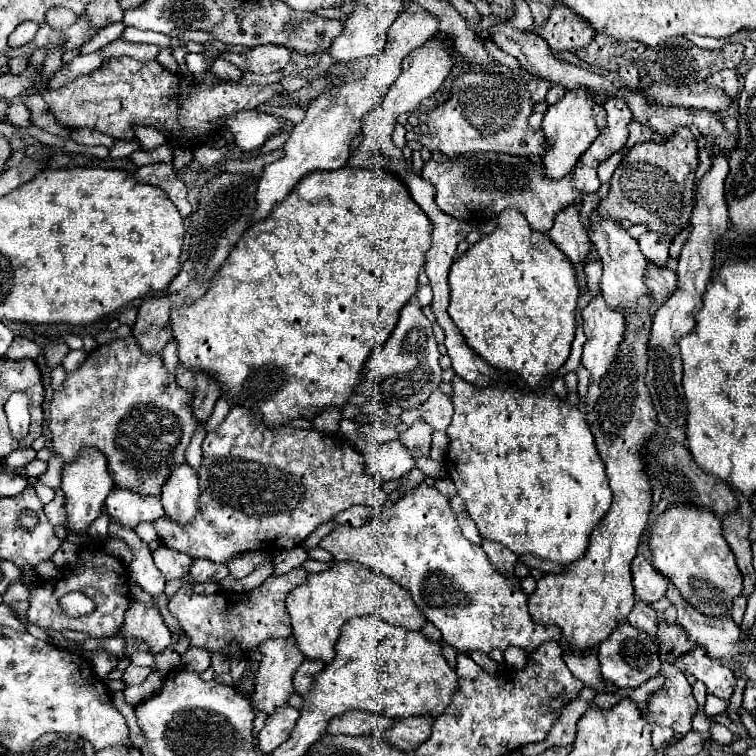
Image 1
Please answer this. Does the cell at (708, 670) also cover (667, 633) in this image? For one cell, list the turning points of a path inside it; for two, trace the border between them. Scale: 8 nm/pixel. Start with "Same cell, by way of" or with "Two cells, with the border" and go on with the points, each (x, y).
Two cells, with the border (673, 663), (677, 659), (681, 659), (683, 655), (686, 655), (688, 652), (690, 652), (690, 650), (693, 650), (696, 646)

